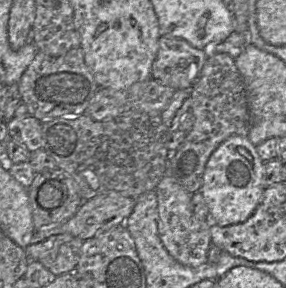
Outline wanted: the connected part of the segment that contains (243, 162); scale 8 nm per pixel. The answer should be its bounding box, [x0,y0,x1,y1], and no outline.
[200,135,264,226]

